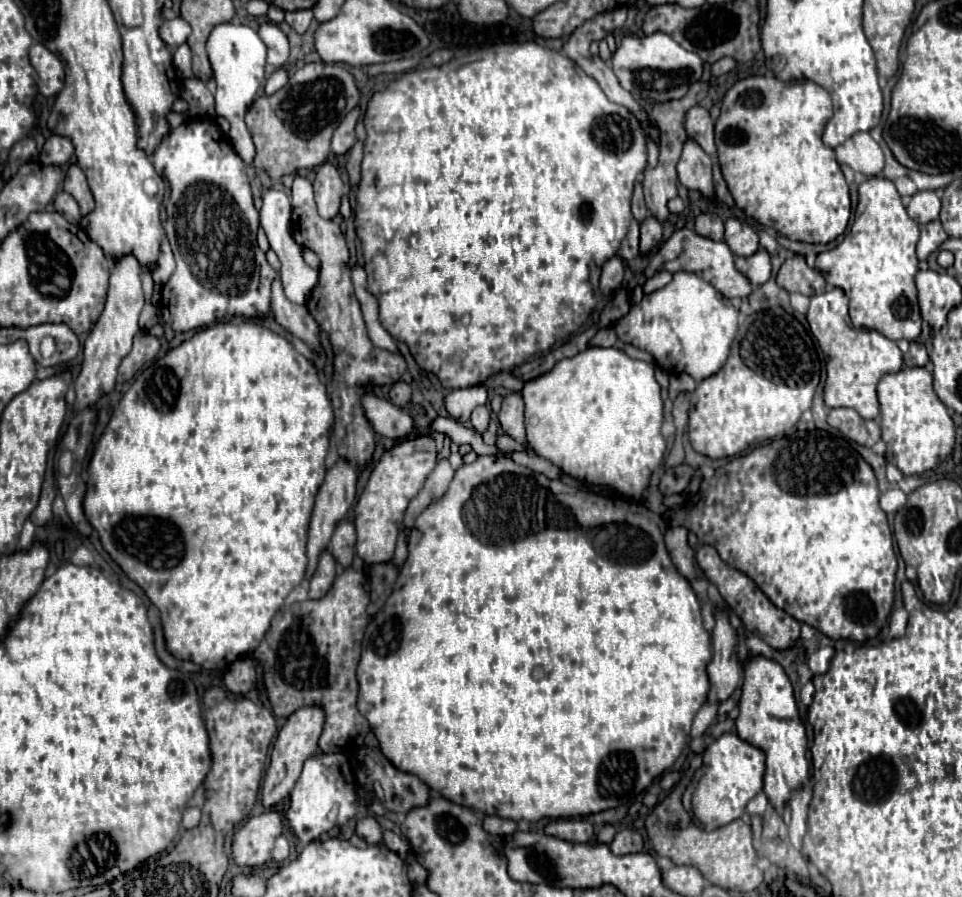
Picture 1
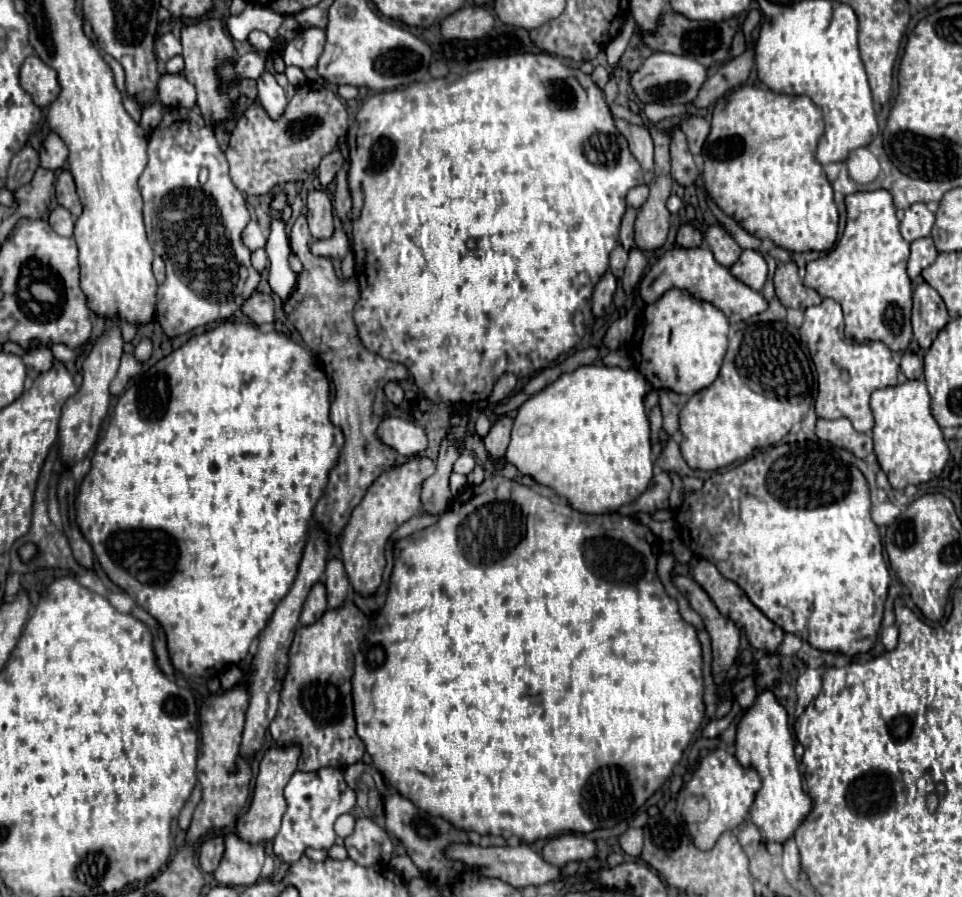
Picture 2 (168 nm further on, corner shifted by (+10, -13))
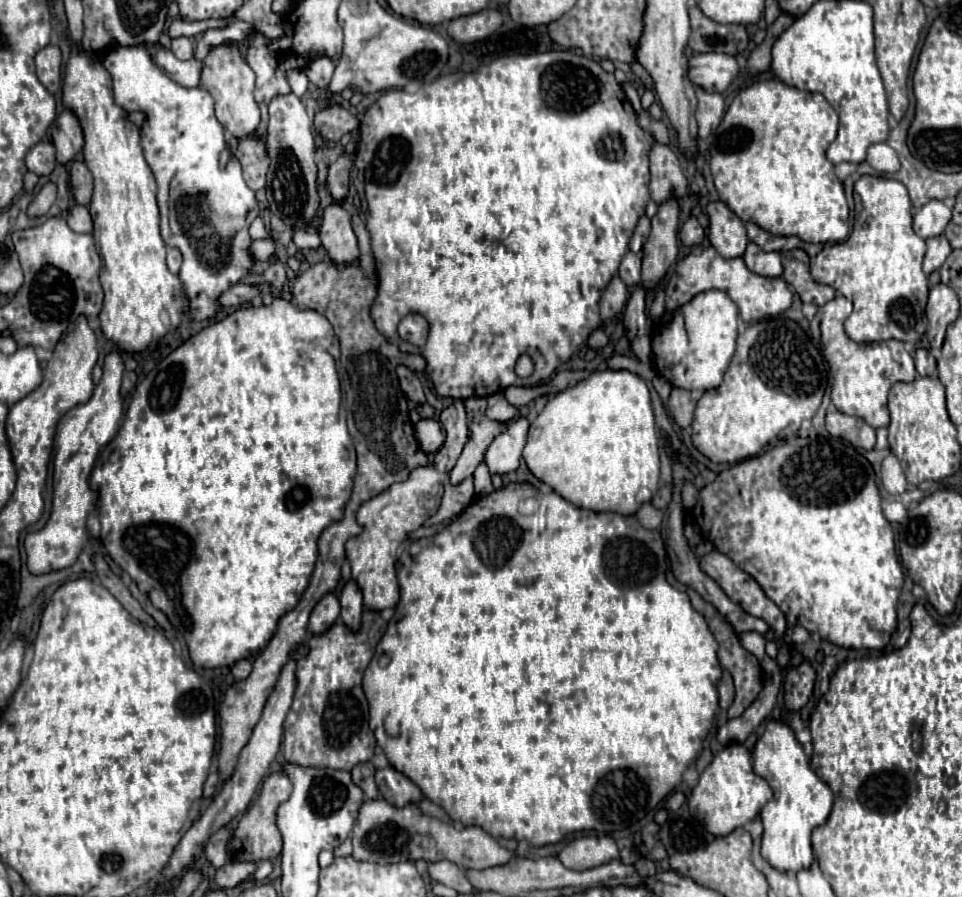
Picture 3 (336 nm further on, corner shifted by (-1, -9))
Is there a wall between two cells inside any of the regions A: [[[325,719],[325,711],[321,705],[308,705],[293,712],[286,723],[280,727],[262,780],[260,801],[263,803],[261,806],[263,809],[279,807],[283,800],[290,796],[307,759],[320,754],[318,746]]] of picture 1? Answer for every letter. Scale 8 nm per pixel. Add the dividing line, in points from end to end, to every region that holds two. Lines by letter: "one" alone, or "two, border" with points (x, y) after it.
A: one

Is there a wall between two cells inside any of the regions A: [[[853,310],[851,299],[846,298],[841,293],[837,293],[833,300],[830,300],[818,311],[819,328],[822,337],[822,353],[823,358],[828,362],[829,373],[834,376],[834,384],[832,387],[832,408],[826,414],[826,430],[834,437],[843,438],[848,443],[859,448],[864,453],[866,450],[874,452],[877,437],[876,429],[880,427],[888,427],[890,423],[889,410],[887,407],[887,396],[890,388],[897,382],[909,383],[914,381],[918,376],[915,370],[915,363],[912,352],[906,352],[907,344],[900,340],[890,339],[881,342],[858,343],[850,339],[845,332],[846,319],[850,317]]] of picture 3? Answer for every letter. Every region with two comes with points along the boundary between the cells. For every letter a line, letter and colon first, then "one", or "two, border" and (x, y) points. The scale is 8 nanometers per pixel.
A: two, border (832, 408), (834, 407), (843, 413), (861, 417), (875, 429)

